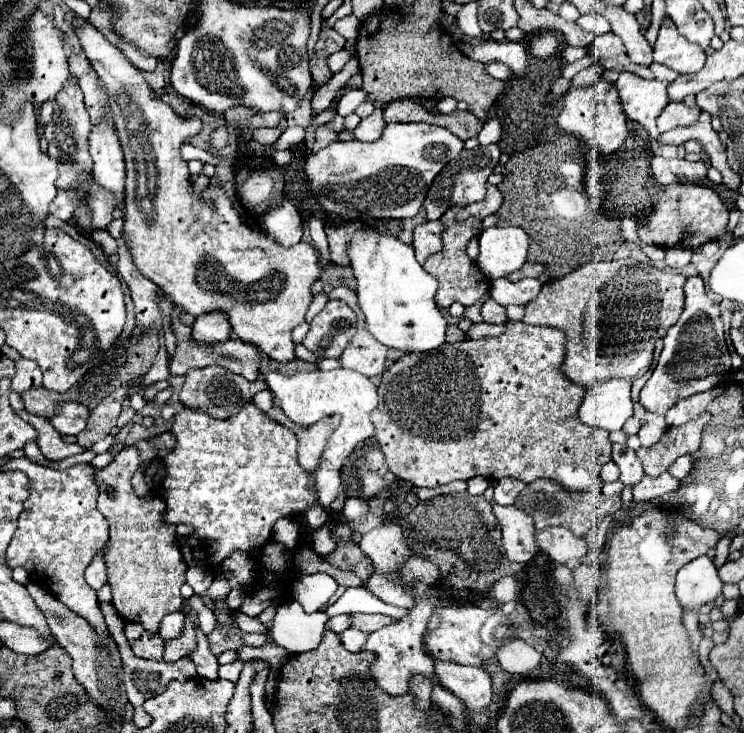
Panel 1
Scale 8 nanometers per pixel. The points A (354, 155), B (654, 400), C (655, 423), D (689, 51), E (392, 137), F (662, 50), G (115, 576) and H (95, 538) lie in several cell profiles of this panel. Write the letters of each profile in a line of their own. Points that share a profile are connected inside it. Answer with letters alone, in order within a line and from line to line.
A E
B
C
D F
G
H

